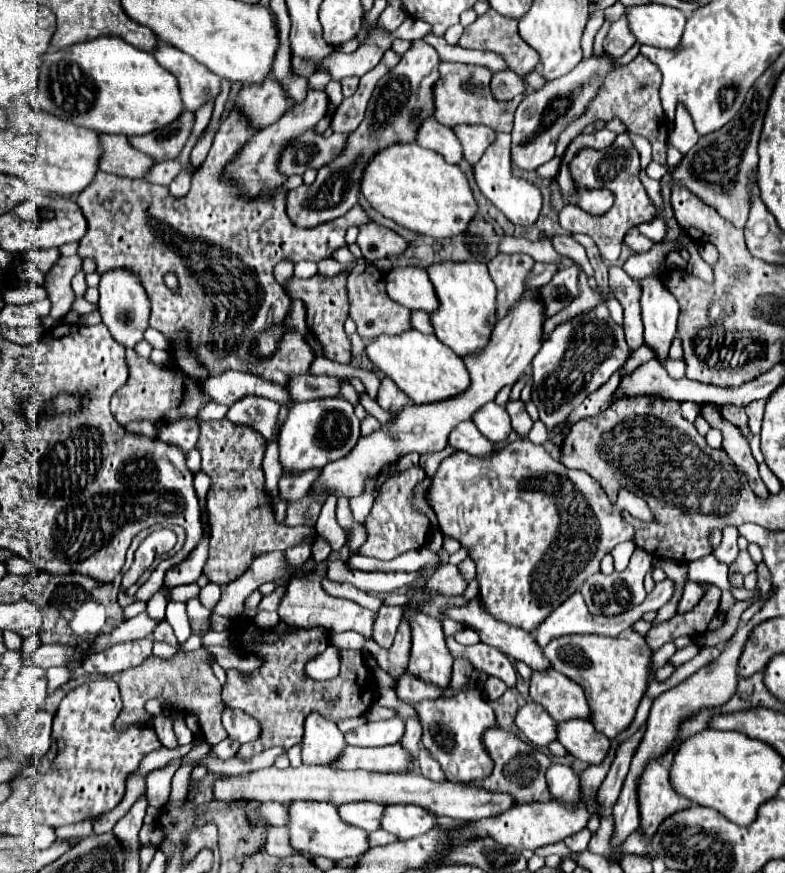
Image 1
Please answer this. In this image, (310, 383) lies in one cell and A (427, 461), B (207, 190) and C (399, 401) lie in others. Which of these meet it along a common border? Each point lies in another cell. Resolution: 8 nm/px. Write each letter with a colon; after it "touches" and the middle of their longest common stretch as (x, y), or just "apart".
A: apart
B: touches (295, 375)
C: apart

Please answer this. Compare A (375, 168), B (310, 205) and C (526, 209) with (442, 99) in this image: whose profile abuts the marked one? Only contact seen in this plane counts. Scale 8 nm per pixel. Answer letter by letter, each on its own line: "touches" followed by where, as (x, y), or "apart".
A: apart
B: touches (433, 85)
C: touches (502, 131)

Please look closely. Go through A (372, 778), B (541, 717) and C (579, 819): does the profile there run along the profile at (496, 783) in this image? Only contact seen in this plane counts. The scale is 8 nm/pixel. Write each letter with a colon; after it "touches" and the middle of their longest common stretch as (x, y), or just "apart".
A: touches (494, 791)
B: touches (530, 742)
C: touches (533, 801)

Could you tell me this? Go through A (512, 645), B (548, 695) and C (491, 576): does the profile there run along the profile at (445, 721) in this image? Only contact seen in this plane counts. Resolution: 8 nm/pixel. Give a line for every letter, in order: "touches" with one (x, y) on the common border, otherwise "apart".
A: apart
B: apart
C: apart

